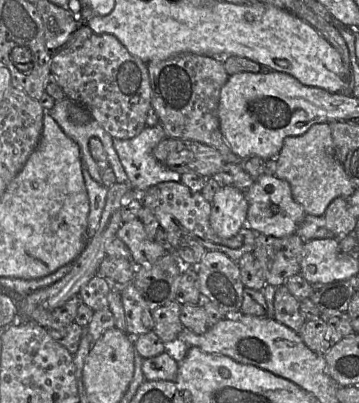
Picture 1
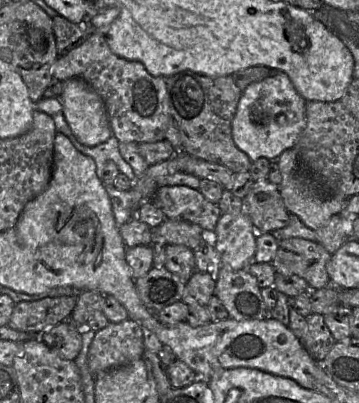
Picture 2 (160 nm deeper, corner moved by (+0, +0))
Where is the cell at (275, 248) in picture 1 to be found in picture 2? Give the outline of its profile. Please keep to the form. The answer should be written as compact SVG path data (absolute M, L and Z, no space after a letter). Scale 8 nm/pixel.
M288 238L279 241L271 264L276 273L305 279L310 290L332 285L327 272L331 254L318 242L303 238Z

